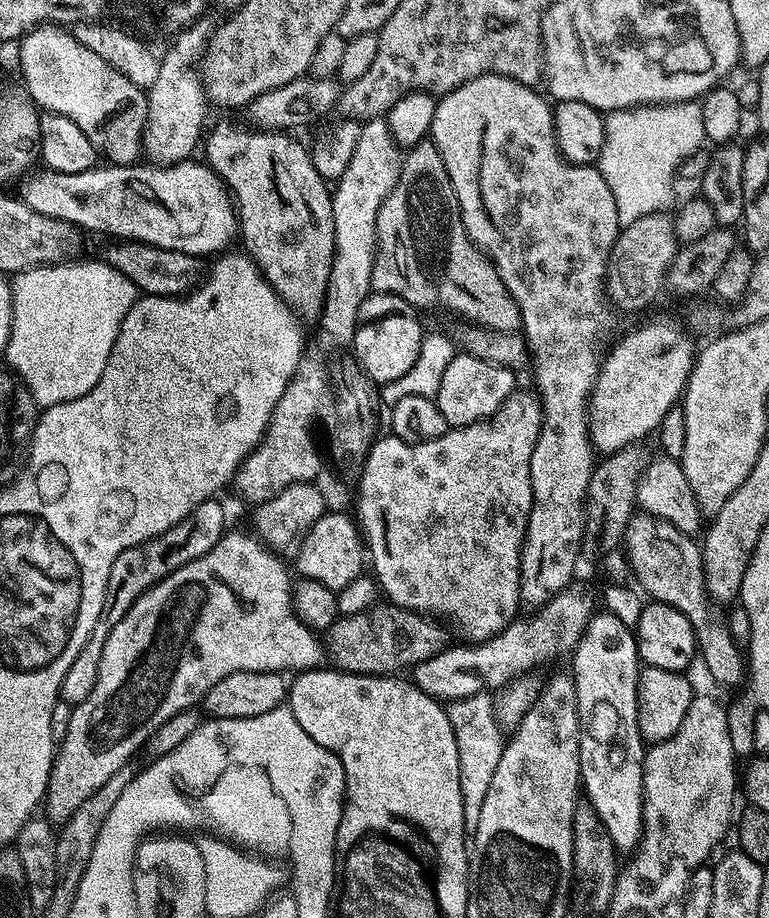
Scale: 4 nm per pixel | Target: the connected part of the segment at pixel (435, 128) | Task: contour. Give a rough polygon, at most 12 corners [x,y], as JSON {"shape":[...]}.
{"shape":[[536,88],[437,99],[540,404],[520,599],[573,583],[621,229]]}

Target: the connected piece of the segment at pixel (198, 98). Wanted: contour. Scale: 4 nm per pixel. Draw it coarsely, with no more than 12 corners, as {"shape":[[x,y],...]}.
{"shape":[[205,14],[160,56],[142,152],[179,164],[210,101],[197,65],[218,27]]}

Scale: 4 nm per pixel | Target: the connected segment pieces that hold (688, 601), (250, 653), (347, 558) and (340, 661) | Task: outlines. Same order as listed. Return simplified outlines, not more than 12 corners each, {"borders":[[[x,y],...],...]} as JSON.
{"borders":[[[633,515],[623,547],[634,580],[694,626],[720,684],[745,683],[746,656],[710,598],[701,545]],[[225,531],[110,630],[42,808],[64,825],[242,670],[325,663],[293,573]],[[325,511],[294,558],[303,579],[336,593],[366,568],[348,512]],[[380,602],[341,615],[339,671],[411,669],[449,647],[436,618]]]}

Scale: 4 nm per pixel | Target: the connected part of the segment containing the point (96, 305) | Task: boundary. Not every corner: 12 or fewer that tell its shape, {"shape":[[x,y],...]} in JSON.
{"shape":[[103,259],[11,277],[6,360],[41,409],[102,378],[138,299]]}

